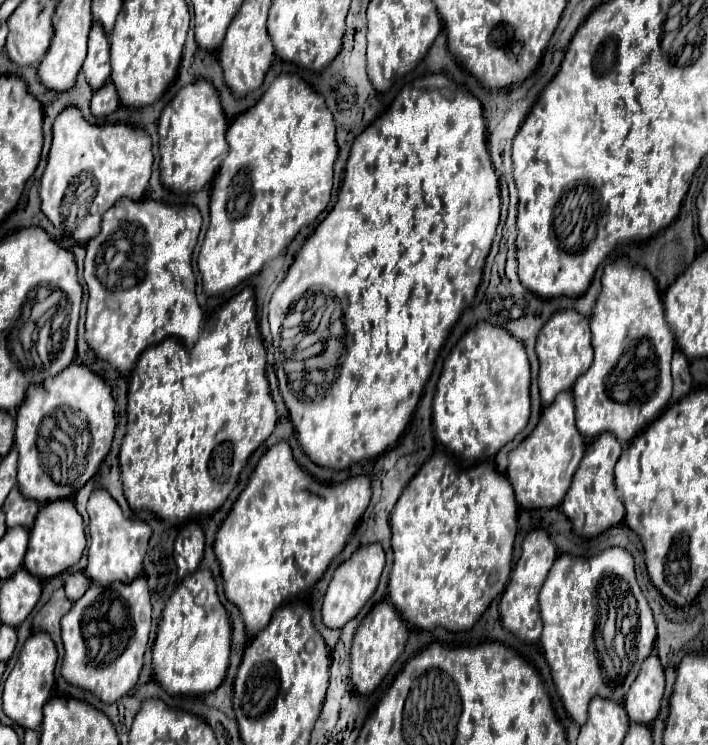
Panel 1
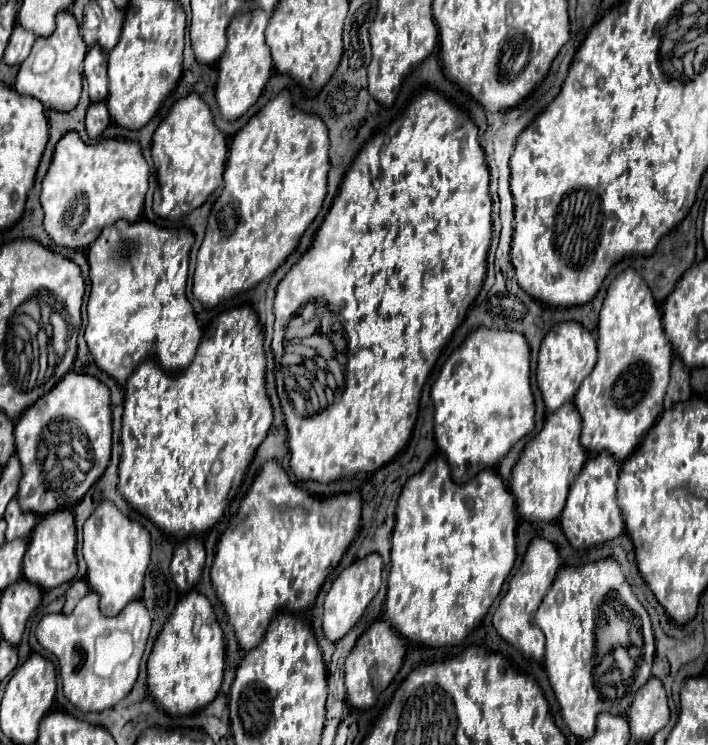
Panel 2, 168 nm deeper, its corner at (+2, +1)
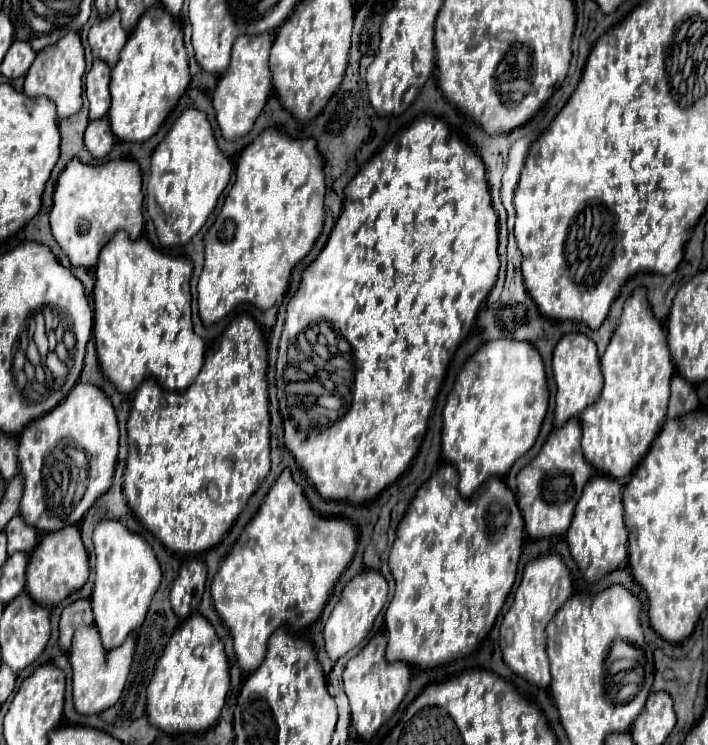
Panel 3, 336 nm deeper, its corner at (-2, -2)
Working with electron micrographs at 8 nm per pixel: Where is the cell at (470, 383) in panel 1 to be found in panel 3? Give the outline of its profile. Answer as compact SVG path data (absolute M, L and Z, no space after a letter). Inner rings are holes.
M487 342L465 362L443 410L443 456L459 472L463 498L469 498L485 478L505 478L517 458L535 444L547 402L545 364L529 342Z

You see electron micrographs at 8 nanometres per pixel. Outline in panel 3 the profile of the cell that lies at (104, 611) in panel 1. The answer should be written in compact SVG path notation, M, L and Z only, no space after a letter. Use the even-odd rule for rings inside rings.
M95 626L77 628L69 660L71 660L71 668L73 668L73 702L75 702L75 710L79 714L85 714L85 716L101 714L103 710L111 708L119 700L119 694L123 692L127 674L131 670L133 654L135 654L135 638L131 638L131 642L125 642L123 646L119 646L119 650L115 650L115 654L103 654L103 646L99 642L99 632L95 630Z

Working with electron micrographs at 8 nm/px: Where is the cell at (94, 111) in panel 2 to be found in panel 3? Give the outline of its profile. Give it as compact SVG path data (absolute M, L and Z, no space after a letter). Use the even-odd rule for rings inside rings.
M101 118L99 122L89 122L85 130L85 146L93 158L103 158L115 142L115 136L109 128L109 120Z

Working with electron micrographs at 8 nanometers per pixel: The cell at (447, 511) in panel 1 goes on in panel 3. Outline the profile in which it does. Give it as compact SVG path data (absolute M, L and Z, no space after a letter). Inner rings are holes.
M441 466L417 490L417 496L399 522L397 538L389 554L389 568L397 586L385 612L389 638L387 662L435 668L475 652L489 636L515 582L523 548L523 516L515 494L501 478L489 478L471 498L461 498L455 482L455 466Z

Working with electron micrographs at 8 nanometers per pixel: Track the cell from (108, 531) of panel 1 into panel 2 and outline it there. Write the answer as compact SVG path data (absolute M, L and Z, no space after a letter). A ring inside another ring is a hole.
M101 501L83 525L83 557L87 563L87 583L101 595L101 611L117 615L143 591L143 577L151 559L149 531L123 515L111 501Z

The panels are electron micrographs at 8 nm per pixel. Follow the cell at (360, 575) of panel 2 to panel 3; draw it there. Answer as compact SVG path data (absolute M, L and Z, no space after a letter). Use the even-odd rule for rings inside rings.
M363 570L343 588L341 598L335 604L331 616L325 624L325 630L323 630L325 648L333 662L339 660L341 656L345 656L349 650L353 650L355 646L359 646L365 640L365 636L373 628L377 614L383 610L385 602L387 602L387 582L381 576L381 572L377 572L377 570Z

